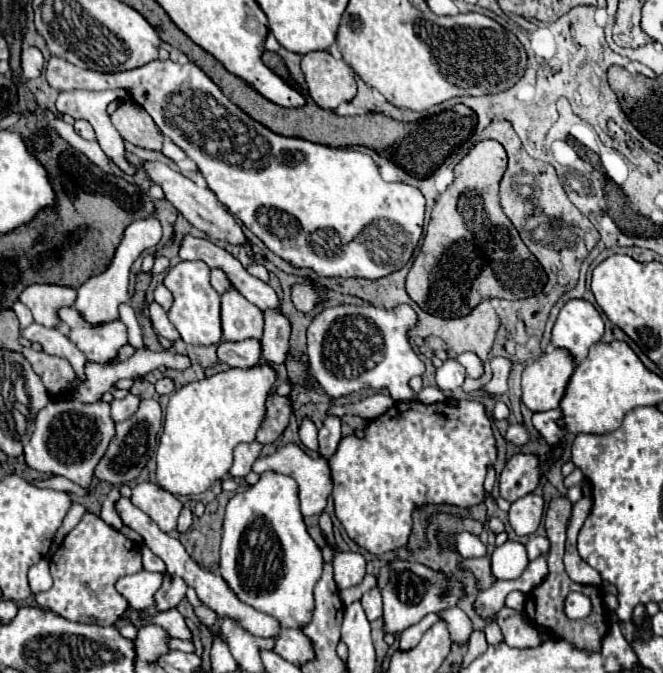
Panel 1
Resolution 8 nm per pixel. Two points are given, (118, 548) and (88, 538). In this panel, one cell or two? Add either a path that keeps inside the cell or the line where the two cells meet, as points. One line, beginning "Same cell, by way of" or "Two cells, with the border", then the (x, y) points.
Same cell, by way of (107, 537)

